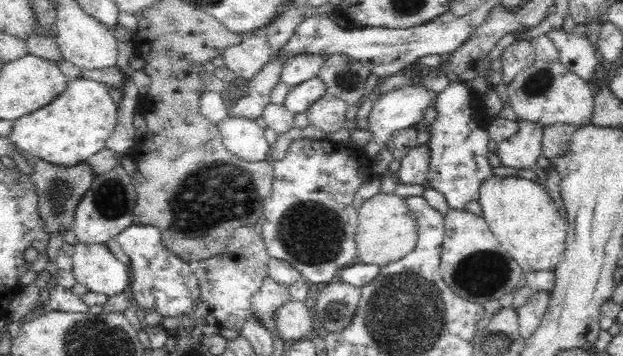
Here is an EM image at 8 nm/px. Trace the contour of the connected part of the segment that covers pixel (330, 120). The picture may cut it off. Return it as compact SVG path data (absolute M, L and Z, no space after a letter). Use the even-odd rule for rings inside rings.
M325 93L319 100L315 101L307 110L310 124L320 128L323 132L337 132L343 128L346 121L345 110L348 104L336 96Z

